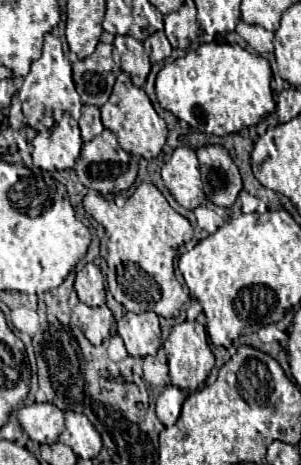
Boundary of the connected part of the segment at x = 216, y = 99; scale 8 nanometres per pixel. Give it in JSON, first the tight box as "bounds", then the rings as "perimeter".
{"bounds":[156,44,274,136],"perimeter":[[[202,44],[174,62],[168,62],[156,76],[156,96],[164,110],[186,120],[206,134],[228,136],[250,128],[274,112],[270,88],[272,70],[266,58],[240,48],[238,44]]]}

